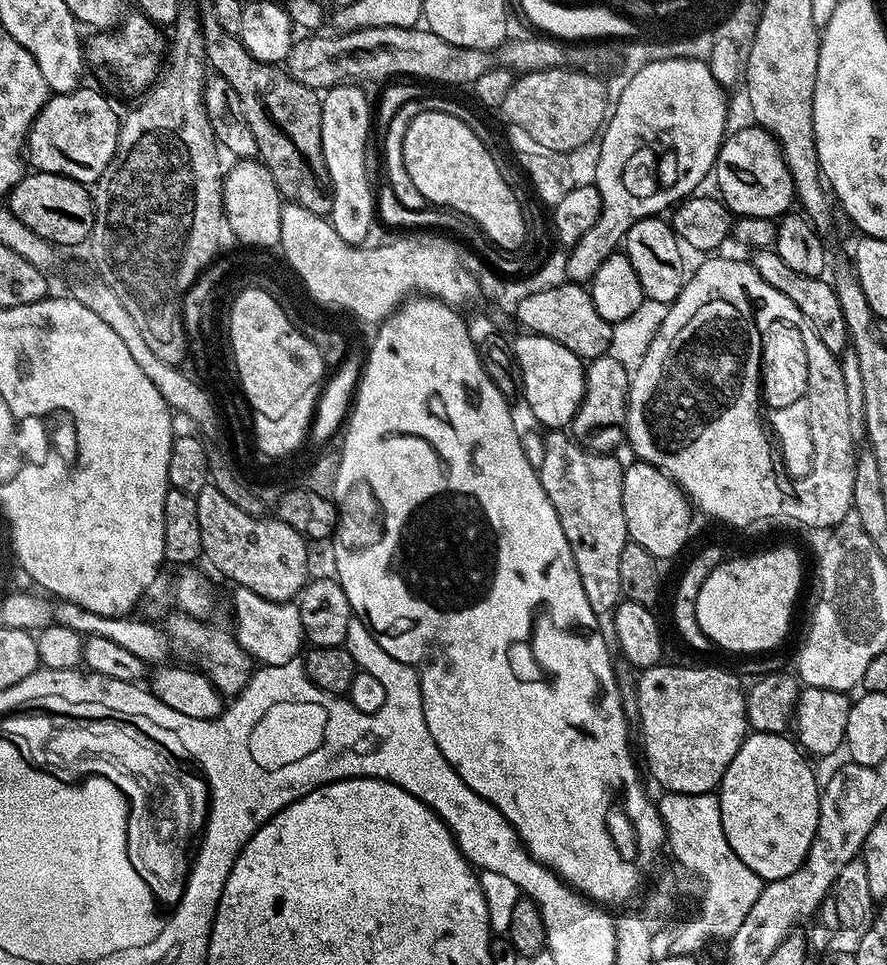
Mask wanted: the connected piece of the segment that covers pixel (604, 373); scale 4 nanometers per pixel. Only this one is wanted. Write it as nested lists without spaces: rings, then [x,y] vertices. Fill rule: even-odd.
[[[611,354],[599,356],[591,361],[585,369],[584,396],[580,408],[570,425],[574,439],[587,451],[608,454],[626,436],[625,424],[628,416],[628,390],[631,375]]]

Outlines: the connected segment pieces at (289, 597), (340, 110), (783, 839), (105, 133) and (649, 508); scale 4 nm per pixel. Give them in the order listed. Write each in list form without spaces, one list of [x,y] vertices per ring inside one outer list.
[[[211,486],[203,488],[196,495],[196,505],[198,506],[198,527],[202,529],[202,546],[204,547],[203,559],[209,560],[222,575],[228,580],[233,580],[233,585],[254,590],[267,600],[278,600],[281,602],[292,602],[299,597],[304,585],[310,579],[308,573],[308,547],[309,541],[298,534],[286,522],[278,518],[261,518],[252,516],[246,510],[238,510],[226,494],[222,494],[218,489]]]
[[[356,82],[336,84],[323,93],[322,154],[328,180],[332,183],[330,219],[334,230],[346,243],[363,245],[372,232],[372,219],[378,216],[374,184],[368,181],[368,131],[374,128],[374,108]]]
[[[774,732],[745,735],[718,785],[726,842],[764,882],[786,878],[801,868],[818,828],[822,788],[804,761],[805,753],[788,738]]]
[[[79,86],[70,93],[49,95],[28,131],[27,163],[37,172],[74,178],[85,186],[95,185],[116,153],[120,122],[111,102],[92,88]]]
[[[634,460],[631,463],[624,468],[622,484],[623,517],[626,518],[628,537],[656,559],[666,560],[676,555],[686,544],[690,534],[692,512],[694,513],[691,501],[664,472],[644,461]]]

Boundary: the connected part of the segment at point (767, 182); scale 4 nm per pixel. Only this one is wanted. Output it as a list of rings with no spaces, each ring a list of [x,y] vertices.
[[[751,127],[740,128],[733,136],[732,133],[725,135],[724,142],[720,146],[720,153],[716,155],[714,180],[716,176],[717,190],[715,189],[715,191],[733,217],[753,216],[754,218],[772,220],[785,215],[789,211],[788,206],[794,202],[792,179],[784,156],[780,151],[779,142],[764,127]]]

